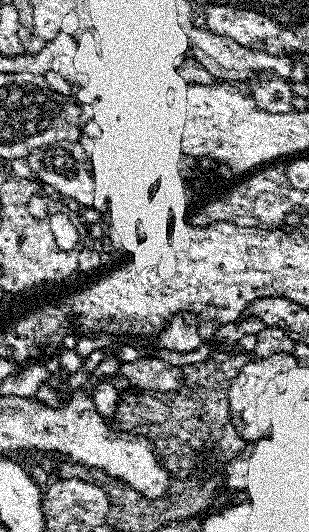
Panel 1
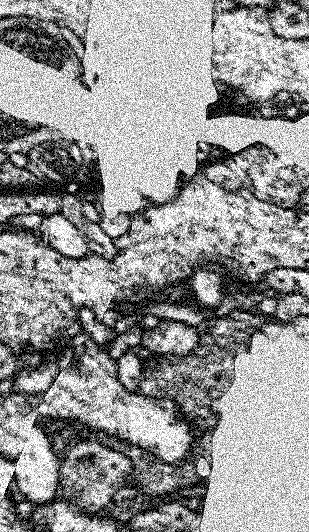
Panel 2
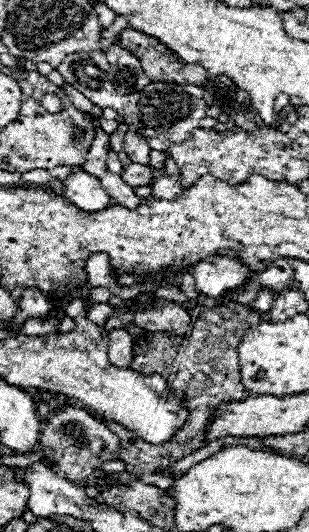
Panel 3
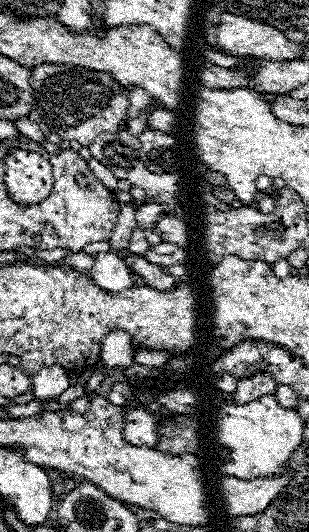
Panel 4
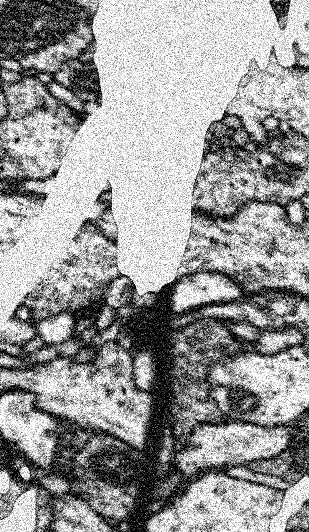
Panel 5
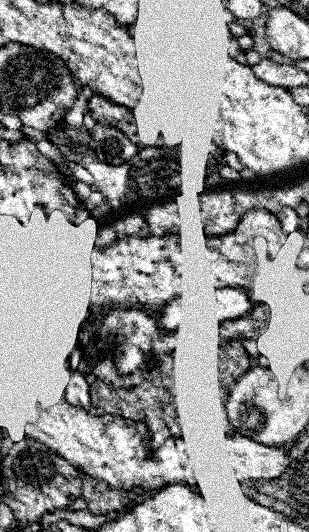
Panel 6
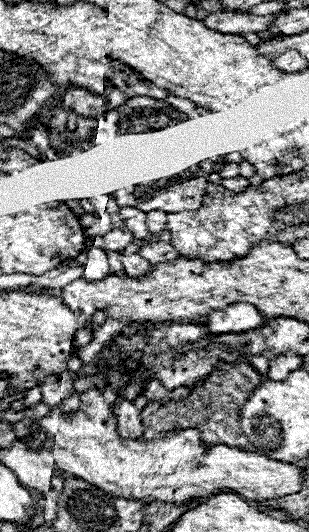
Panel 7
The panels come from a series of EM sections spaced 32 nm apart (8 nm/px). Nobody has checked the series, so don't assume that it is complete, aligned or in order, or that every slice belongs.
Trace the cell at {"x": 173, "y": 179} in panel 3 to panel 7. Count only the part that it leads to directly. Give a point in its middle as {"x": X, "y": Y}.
{"x": 155, "y": 253}

